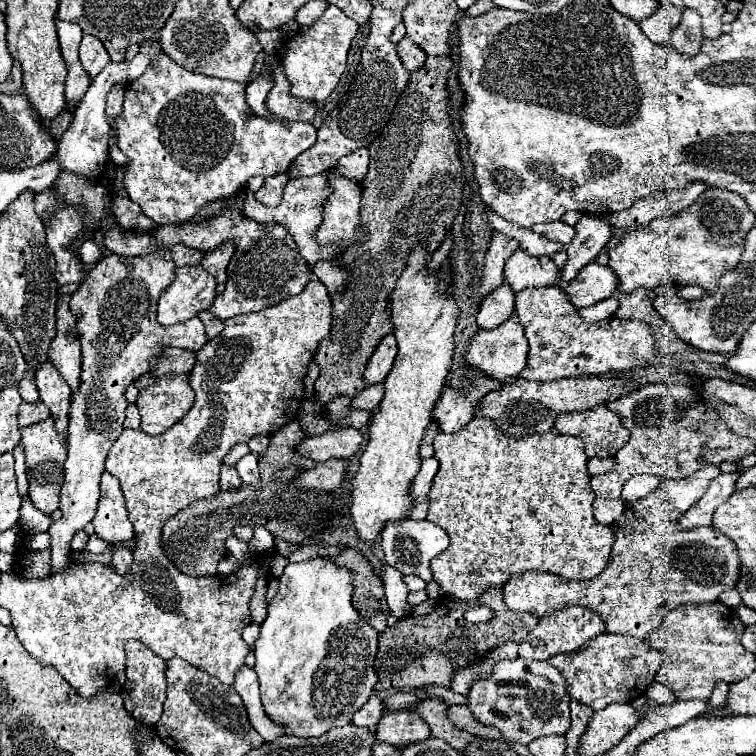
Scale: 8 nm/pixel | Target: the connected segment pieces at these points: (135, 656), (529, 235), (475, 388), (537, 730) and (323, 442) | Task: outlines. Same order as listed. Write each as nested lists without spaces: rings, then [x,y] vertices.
[[[129,640],[125,644],[125,654],[127,654],[127,670],[125,670],[127,680],[121,686],[119,694],[123,696],[127,712],[131,712],[131,716],[137,722],[145,726],[153,726],[161,716],[161,706],[165,700],[165,666],[167,664],[137,640]]]
[[[487,212],[489,216],[489,222],[491,222],[491,228],[497,230],[497,232],[503,232],[511,238],[515,238],[519,244],[521,244],[521,250],[525,250],[527,254],[531,256],[553,256],[555,252],[563,252],[565,246],[563,244],[555,244],[555,242],[549,242],[547,238],[539,236],[539,234],[533,234],[529,228],[521,228],[517,224],[511,224],[503,218],[499,218],[495,212]]]
[[[453,364],[441,398],[435,404],[433,418],[437,418],[443,432],[455,432],[473,418],[471,412],[477,408],[479,398],[489,390],[497,390],[501,384],[491,378],[487,380],[483,372],[475,372],[467,364]]]
[[[521,656],[515,660],[499,660],[487,678],[471,684],[465,698],[475,720],[497,728],[511,744],[527,746],[535,738],[565,734],[569,728],[571,698],[567,696],[567,684],[563,684],[559,670],[551,668],[551,664],[543,660],[527,660]]]
[[[345,426],[335,432],[325,432],[321,436],[307,436],[307,440],[299,446],[299,452],[315,462],[325,462],[329,458],[349,460],[353,454],[361,450],[361,444],[361,430]]]

